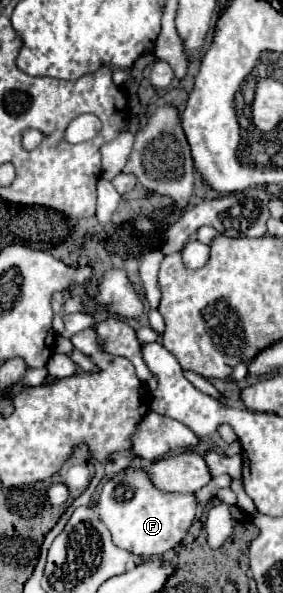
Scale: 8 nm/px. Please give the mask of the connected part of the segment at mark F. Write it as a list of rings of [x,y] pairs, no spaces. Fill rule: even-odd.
[[[143,470],[119,474],[111,480],[99,494],[97,510],[117,548],[137,556],[161,556],[181,544],[195,518],[197,502],[193,494],[163,494],[151,484]],[[111,480],[115,480],[115,484],[111,484]]]

